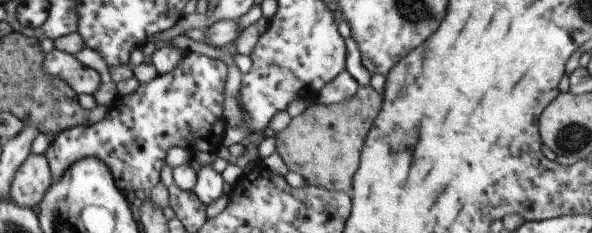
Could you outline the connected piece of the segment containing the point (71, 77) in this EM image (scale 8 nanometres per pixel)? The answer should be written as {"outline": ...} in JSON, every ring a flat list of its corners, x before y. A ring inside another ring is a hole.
{"outline":[[57,50,46,53,44,74,64,79,76,92,91,94,99,89,101,76,94,68,83,65,73,54]]}

